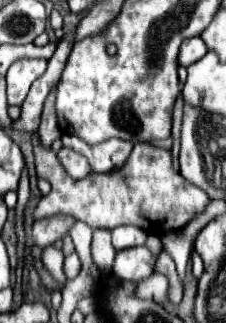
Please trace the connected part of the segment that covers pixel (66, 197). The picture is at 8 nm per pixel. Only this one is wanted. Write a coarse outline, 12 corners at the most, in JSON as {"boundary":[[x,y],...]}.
{"boundary":[[34,135],[52,191],[34,219],[66,213],[92,229],[184,227],[210,201],[136,143],[114,173],[72,179]]}

